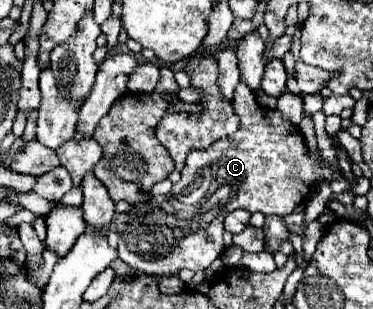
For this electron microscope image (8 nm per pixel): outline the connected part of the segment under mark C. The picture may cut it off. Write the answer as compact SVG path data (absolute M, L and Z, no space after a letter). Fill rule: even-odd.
M239 83L233 97L233 109L239 115L239 129L215 141L205 151L191 151L187 163L181 171L181 181L173 185L171 193L165 197L151 197L143 203L133 205L127 213L119 213L115 217L115 229L119 233L119 259L125 261L129 267L153 275L153 277L167 277L177 275L181 269L203 271L207 269L221 251L221 229L223 219L229 211L243 207L251 213L261 211L265 215L289 215L297 207L301 207L313 193L319 183L331 183L335 179L343 179L343 171L329 165L325 157L317 151L317 157L311 155L305 137L299 133L299 127L293 125L289 119L281 115L277 109L261 109L257 105L255 113L255 93L245 85Z

